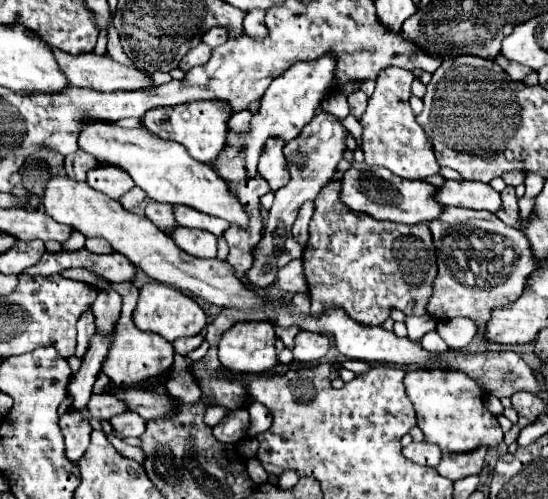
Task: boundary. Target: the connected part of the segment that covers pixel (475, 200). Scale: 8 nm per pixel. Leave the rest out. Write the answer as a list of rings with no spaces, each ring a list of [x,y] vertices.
[[[445,181],[435,191],[435,201],[441,205],[457,205],[467,209],[487,209],[491,213],[501,205],[501,195],[487,183],[477,181]]]

